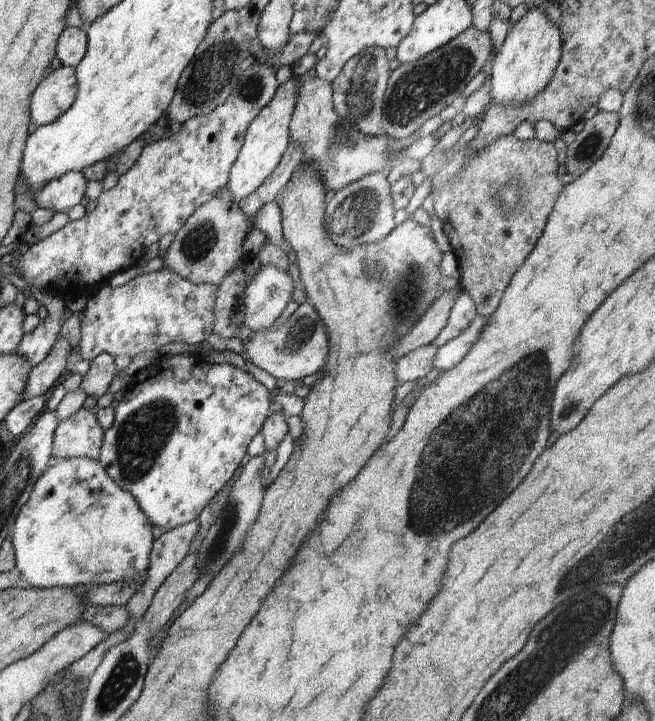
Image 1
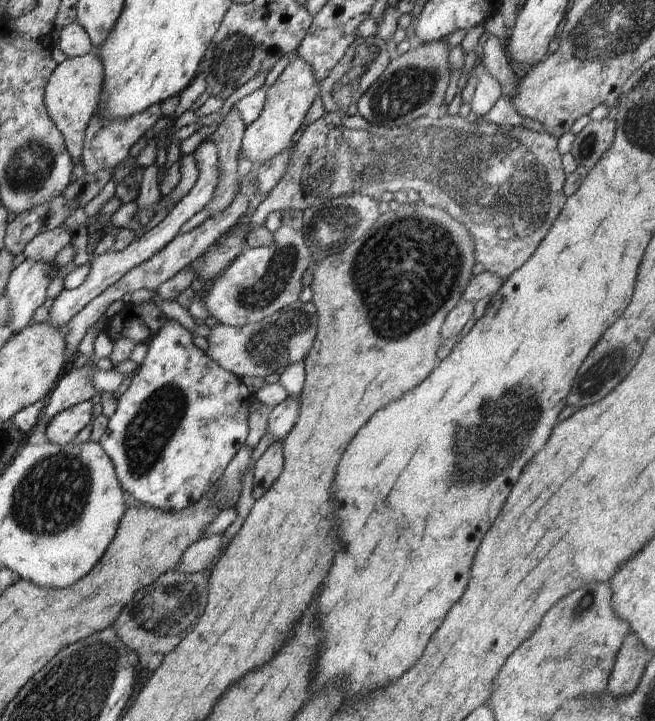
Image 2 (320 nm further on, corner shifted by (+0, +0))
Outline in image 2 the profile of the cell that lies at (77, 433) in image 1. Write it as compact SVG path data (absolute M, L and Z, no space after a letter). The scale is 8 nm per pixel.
M90 400L59 412L48 421L44 434L52 444L64 446L72 443L78 433L93 419L92 407Z

